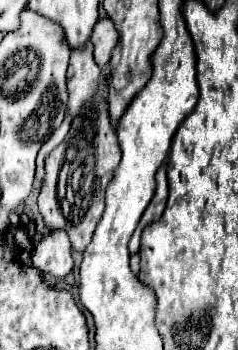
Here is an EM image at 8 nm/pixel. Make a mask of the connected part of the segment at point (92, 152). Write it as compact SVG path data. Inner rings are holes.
M103 17L97 21L91 41L95 45L95 63L101 69L103 77L99 81L99 87L93 95L93 99L89 99L81 113L73 119L71 123L71 131L65 137L65 141L55 147L47 159L45 159L45 177L43 177L43 185L41 185L41 193L39 193L39 211L45 219L45 225L49 229L65 229L69 233L71 245L75 251L83 253L87 249L87 245L93 239L93 233L97 229L97 223L101 219L101 213L105 209L105 189L113 179L113 171L119 165L119 141L117 141L117 133L111 129L109 123L109 113L107 113L107 81L109 81L109 61L111 61L111 53L119 43L117 31L113 27L113 23Z

